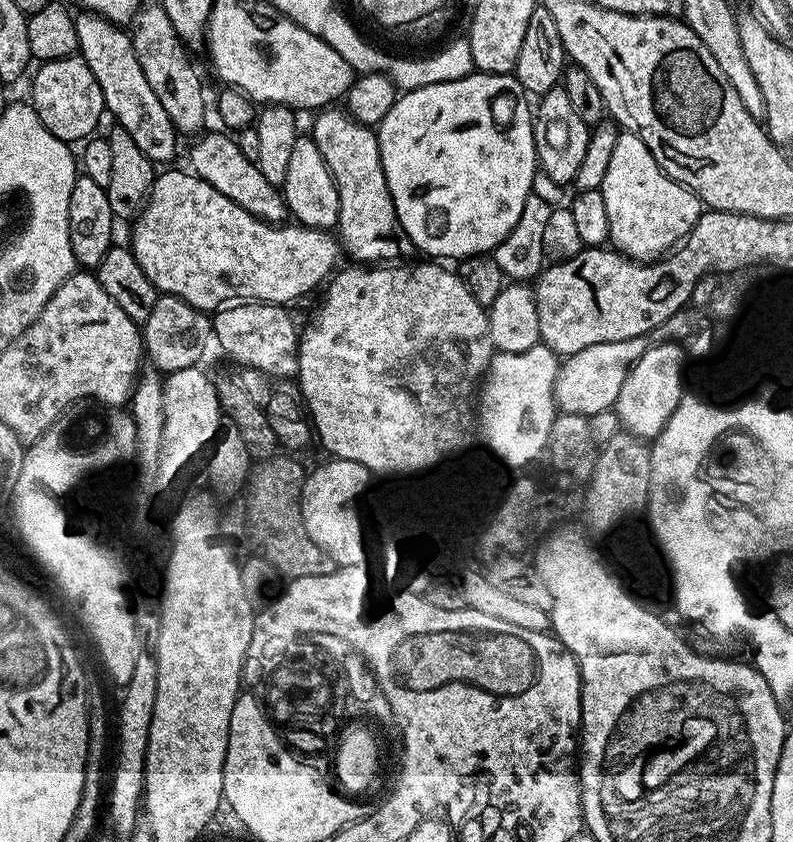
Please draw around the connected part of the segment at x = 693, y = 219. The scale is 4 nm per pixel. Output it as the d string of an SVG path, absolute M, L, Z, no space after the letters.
M621 131L618 142L614 142L614 154L610 157L610 166L606 170L606 178L602 178L599 190L606 201L606 222L610 222L608 239L611 247L641 262L661 259L669 250L675 249L690 234L702 211L698 197L685 184L671 180L662 166L658 166L654 154L650 154L646 142L642 142L642 138L633 132Z

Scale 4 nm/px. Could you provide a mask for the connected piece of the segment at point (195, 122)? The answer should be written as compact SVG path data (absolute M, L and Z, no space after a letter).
M158 2L141 3L132 18L130 35L134 54L138 54L138 66L142 66L146 82L150 82L154 95L158 97L158 102L162 102L162 110L166 110L177 133L199 133L205 127L204 119L210 116L210 104L204 101L204 84L200 81L199 70L192 65L193 53L178 30L174 30L170 18L166 18L164 7Z

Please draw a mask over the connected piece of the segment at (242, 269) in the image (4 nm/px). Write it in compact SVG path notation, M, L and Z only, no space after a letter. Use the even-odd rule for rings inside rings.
M191 171L162 172L155 177L151 192L135 217L132 225L136 225L132 228L130 241L134 258L138 258L138 266L146 270L146 278L150 278L157 293L176 296L207 314L215 313L233 302L288 306L291 300L314 291L316 287L319 289L337 271L341 263L342 244L331 231L305 228L295 222L285 222L279 226L268 224L242 210L242 206L226 198L226 194L218 194L210 182Z

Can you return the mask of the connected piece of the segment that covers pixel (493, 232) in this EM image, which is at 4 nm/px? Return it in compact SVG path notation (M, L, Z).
M472 71L460 80L438 82L437 84L421 83L420 88L413 92L397 95L394 106L390 106L390 114L382 118L378 125L376 137L382 158L382 170L386 174L386 186L390 186L390 198L394 202L394 210L398 214L398 222L402 230L412 239L413 245L425 252L428 258L444 258L440 256L483 256L497 248L512 230L521 217L529 195L532 194L532 183L538 175L538 157L536 155L536 139L534 138L534 108L530 101L529 93L517 82L515 75L494 74L493 72Z

